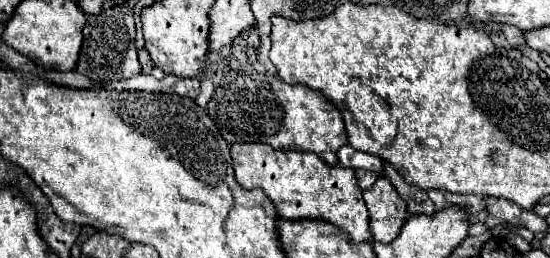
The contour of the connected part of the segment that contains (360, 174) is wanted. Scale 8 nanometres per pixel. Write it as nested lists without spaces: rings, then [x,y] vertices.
[[[357,170],[357,180],[359,180],[361,190],[367,190],[369,186],[373,186],[377,178],[379,178],[379,174],[377,174],[377,172],[365,172],[365,170]]]

